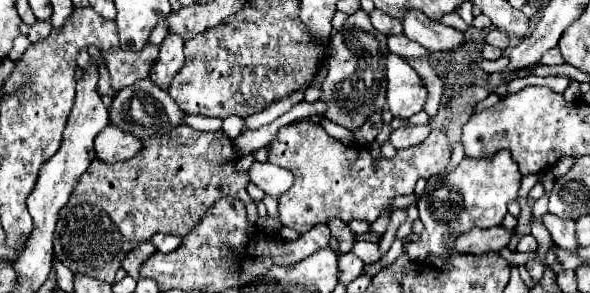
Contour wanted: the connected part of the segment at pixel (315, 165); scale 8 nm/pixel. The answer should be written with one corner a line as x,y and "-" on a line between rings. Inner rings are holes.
309,122
289,124
279,128
277,136
267,146
269,162
293,172
295,182
285,196
279,196
281,224
305,234
315,224
327,224
329,218
339,218
345,224
351,220
375,222
387,210
391,198
413,194
419,178
441,174
451,160
451,144
441,128
435,128
423,144
399,150
393,158
375,160
367,146
345,146
325,132
323,126

